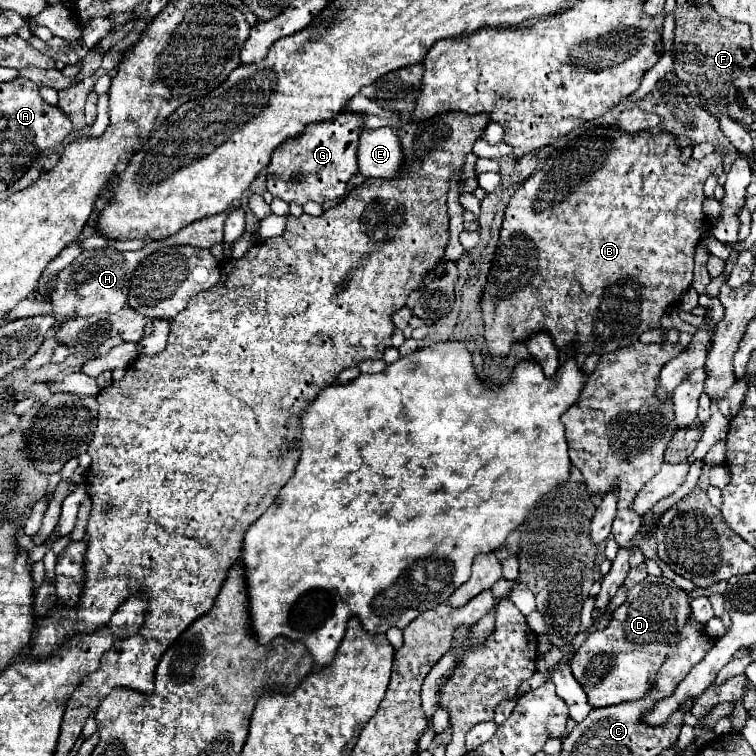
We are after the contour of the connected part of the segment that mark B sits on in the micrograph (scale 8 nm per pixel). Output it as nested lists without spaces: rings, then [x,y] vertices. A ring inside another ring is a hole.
[[[617,126],[609,128],[593,128],[589,132],[577,130],[571,134],[571,138],[559,138],[549,146],[549,158],[545,164],[525,180],[525,184],[511,196],[505,216],[503,216],[503,226],[501,226],[501,236],[497,242],[497,250],[491,260],[491,272],[487,274],[487,284],[485,292],[481,294],[481,316],[483,316],[483,326],[485,326],[485,340],[489,346],[489,354],[495,362],[503,362],[503,358],[509,354],[511,344],[515,342],[525,342],[525,338],[537,334],[537,332],[547,332],[555,346],[565,352],[571,350],[575,352],[575,358],[579,356],[589,356],[589,354],[609,354],[619,348],[631,346],[633,342],[639,340],[639,334],[651,328],[661,328],[661,316],[679,304],[681,294],[691,286],[693,282],[693,256],[695,256],[695,246],[699,240],[705,236],[709,230],[709,224],[705,220],[705,214],[701,210],[703,202],[703,182],[709,174],[717,170],[717,166],[723,164],[721,154],[713,152],[711,158],[703,158],[701,162],[695,162],[693,158],[689,164],[681,164],[679,156],[681,150],[675,144],[675,136],[667,132],[639,132],[639,134],[627,134],[619,130]]]

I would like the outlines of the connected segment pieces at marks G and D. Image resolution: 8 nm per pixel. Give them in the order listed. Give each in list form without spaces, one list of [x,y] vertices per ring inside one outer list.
[[[349,112],[339,114],[331,122],[321,122],[321,124],[309,126],[299,138],[287,140],[283,146],[279,146],[273,152],[273,158],[271,158],[269,166],[267,166],[267,190],[275,198],[281,198],[285,202],[295,202],[295,204],[301,204],[301,206],[305,202],[309,202],[309,200],[313,200],[317,204],[339,200],[347,190],[347,182],[357,174],[357,142],[359,142],[359,134],[361,134],[361,114],[349,114]]]
[[[647,576],[631,588],[625,604],[613,612],[611,624],[605,630],[589,634],[579,654],[571,660],[571,672],[587,692],[592,708],[643,698],[653,686],[669,648],[677,642],[677,634],[685,626],[689,612],[687,592],[679,590],[669,578]]]

